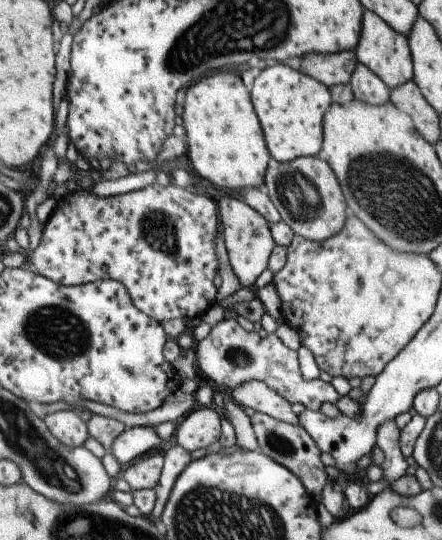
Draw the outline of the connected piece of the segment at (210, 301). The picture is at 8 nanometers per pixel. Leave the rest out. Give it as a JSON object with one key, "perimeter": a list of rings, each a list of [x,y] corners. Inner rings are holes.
{"perimeter":[[[154,183],[139,191],[132,191],[131,193],[111,197],[99,197],[89,190],[66,193],[57,201],[57,206],[45,222],[39,245],[33,252],[27,252],[27,260],[36,268],[36,272],[59,282],[60,285],[83,285],[104,278],[122,281],[122,284],[126,285],[138,310],[145,312],[148,316],[153,317],[154,320],[162,323],[168,322],[168,320],[174,320],[174,318],[181,318],[183,321],[186,321],[191,318],[196,318],[196,316],[201,317],[210,306],[216,304],[216,296],[218,296],[218,288],[214,284],[216,282],[216,276],[219,276],[218,270],[220,270],[220,266],[218,266],[218,254],[216,254],[216,236],[220,232],[218,228],[219,208],[217,203],[214,200],[210,200],[210,198],[206,198],[206,196],[193,194],[190,192],[190,188],[181,188],[171,183],[168,186],[160,186],[160,184]]]}

